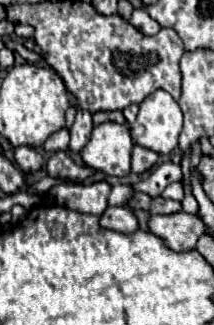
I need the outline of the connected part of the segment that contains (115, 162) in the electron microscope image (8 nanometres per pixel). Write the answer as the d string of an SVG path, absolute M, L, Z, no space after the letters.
M103 122L93 128L81 158L93 170L123 178L131 172L131 148L133 140L127 126L117 122Z

